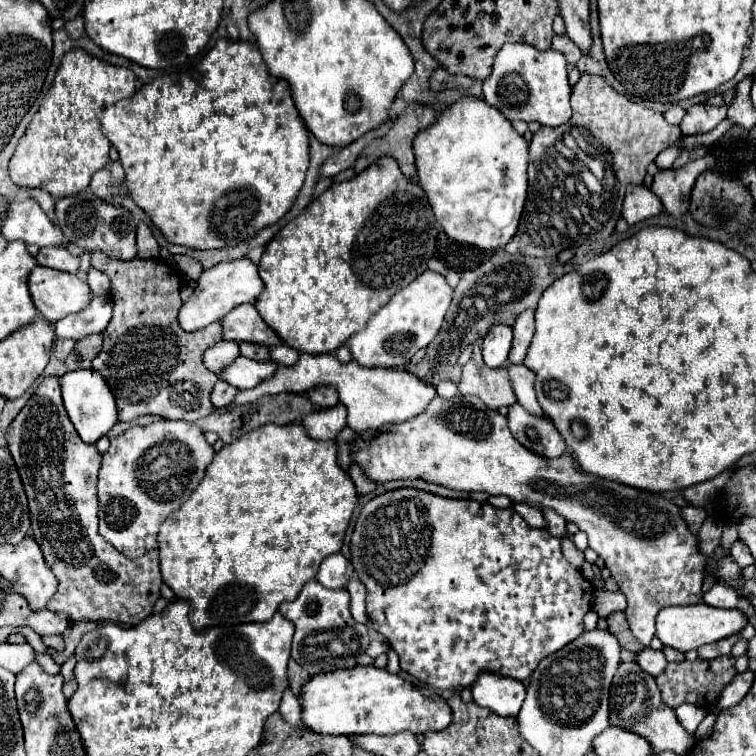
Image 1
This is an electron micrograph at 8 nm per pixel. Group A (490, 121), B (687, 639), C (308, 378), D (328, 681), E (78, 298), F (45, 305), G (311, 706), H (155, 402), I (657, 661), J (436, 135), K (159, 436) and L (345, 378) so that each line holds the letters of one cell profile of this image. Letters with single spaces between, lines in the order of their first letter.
A J
B
C L
D G
E F
H
I
K

